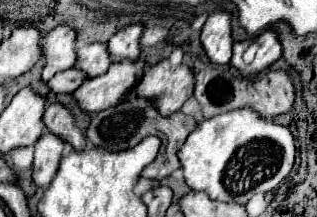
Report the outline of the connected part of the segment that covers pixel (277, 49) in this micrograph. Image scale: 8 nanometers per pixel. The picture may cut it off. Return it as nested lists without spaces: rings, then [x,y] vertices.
[[[270,27],[270,31],[262,31],[256,41],[260,43],[260,49],[256,53],[256,59],[252,63],[244,63],[242,55],[246,51],[246,41],[238,41],[234,43],[234,57],[230,59],[230,63],[240,69],[242,75],[246,77],[254,77],[256,73],[260,73],[262,69],[266,69],[268,65],[272,65],[274,61],[278,61],[282,57],[282,45],[278,41],[278,33],[274,27]]]

